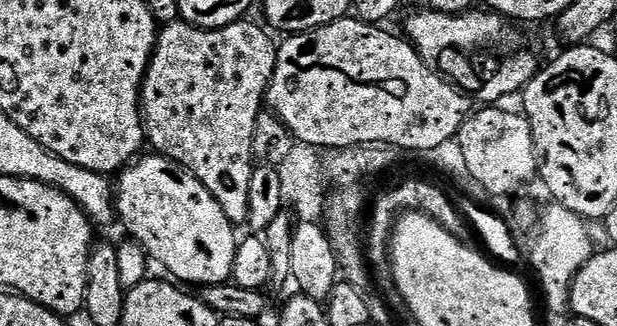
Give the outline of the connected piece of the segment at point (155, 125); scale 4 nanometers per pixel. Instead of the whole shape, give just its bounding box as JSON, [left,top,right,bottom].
[140,22,278,226]

